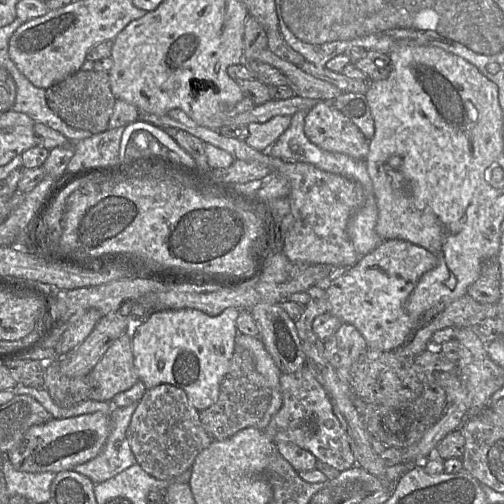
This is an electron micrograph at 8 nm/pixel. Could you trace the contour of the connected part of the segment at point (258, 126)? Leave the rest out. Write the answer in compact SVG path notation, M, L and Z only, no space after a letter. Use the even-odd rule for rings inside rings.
M277 115L264 123L248 124L249 136L246 144L260 152L267 152L291 123L291 116Z

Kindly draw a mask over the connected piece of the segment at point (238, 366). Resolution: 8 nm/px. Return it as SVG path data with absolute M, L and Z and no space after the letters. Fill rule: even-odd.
M235 344L229 368L220 384L217 401L205 410L199 411L200 421L213 440L222 441L248 427L256 426L262 419L271 400L271 389L256 369L252 354Z

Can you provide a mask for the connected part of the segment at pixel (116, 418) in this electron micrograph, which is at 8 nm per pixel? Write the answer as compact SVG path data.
M138 402L110 413L110 434L101 452L92 460L73 468L94 484L99 484L136 464L135 456L126 437L131 417Z

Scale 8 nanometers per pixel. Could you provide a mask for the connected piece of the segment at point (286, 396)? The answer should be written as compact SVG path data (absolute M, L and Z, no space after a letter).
M305 365L297 372L282 373L280 386L282 406L263 430L266 436L274 443L294 443L340 472L356 465L346 433L333 412L326 390L317 380L313 370Z

